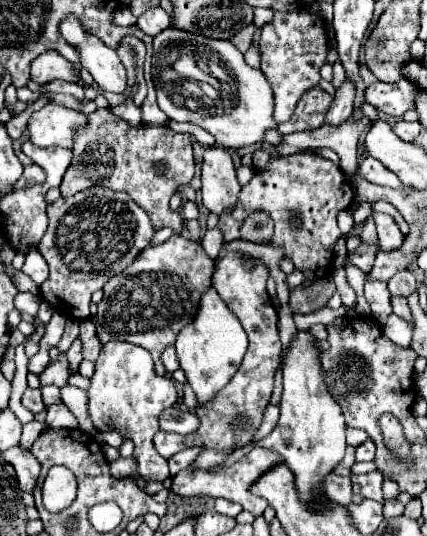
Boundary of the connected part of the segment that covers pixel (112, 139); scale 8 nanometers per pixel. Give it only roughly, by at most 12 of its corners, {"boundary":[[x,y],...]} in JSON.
{"boundary":[[109,107],[74,135],[62,197],[124,191],[182,233],[170,197],[194,177],[192,137],[130,127]]}

